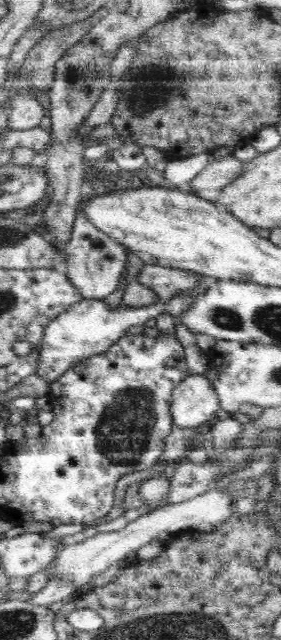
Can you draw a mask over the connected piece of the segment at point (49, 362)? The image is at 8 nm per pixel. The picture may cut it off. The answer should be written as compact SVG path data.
M191 293L179 294L171 299L167 304L160 302L155 306L135 308L129 305L109 305L104 299L86 299L79 303L72 304L67 311L61 313L54 320L51 320L47 327L44 327L43 337L40 342L40 347L37 349L37 354L40 357L37 360L36 374L47 380L48 382L54 382L58 377L65 374L67 370L70 370L77 361L87 360L91 356L102 354L103 351L107 351L111 346L119 341L123 336L128 333L129 327L133 325L143 325L151 318L155 318L162 313L168 313L172 317L181 317L188 313L193 306L194 300L191 298Z

